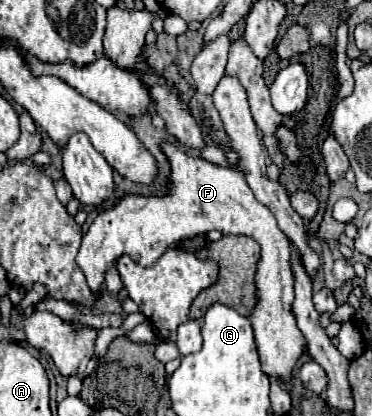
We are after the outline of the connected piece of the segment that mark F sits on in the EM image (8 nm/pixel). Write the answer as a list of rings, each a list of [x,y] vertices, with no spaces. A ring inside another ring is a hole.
[[[162,142],[160,148],[170,162],[168,192],[162,196],[124,194],[118,204],[96,216],[82,238],[76,262],[82,268],[90,290],[94,290],[96,294],[100,292],[100,288],[104,286],[104,272],[122,254],[128,254],[140,266],[152,266],[170,244],[206,234],[210,230],[254,238],[260,244],[262,254],[254,278],[258,302],[250,314],[250,324],[254,328],[264,374],[276,378],[282,390],[290,392],[292,370],[304,354],[306,338],[298,330],[296,316],[292,312],[294,272],[290,262],[288,236],[278,228],[278,222],[270,208],[254,198],[240,170],[224,168],[200,156],[192,156],[172,142]]]

